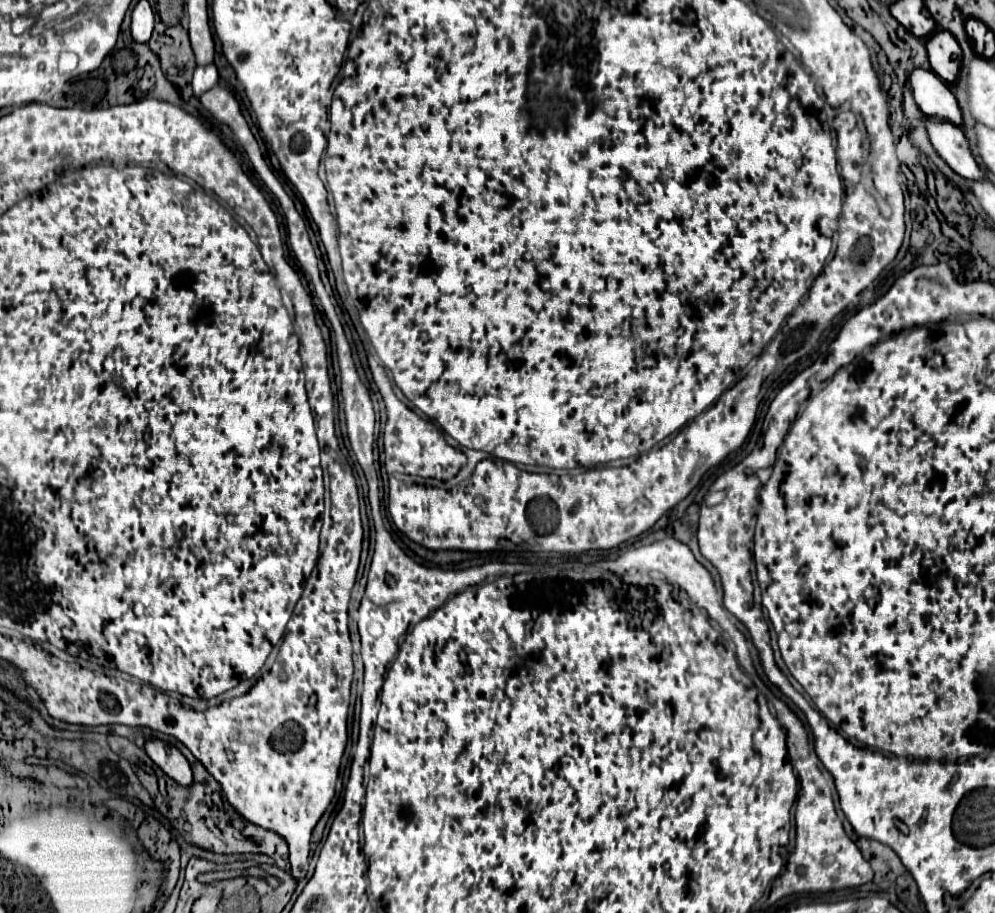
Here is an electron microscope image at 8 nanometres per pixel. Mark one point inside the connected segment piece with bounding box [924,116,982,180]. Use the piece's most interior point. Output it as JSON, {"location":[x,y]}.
{"location":[948,140]}

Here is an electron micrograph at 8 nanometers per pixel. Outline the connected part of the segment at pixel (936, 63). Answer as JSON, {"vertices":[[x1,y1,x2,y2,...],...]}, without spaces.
{"vertices":[[948,30,934,32,934,38,926,40,926,50,930,58,932,70,948,84,952,84,960,70,962,50,956,42,956,38]]}

